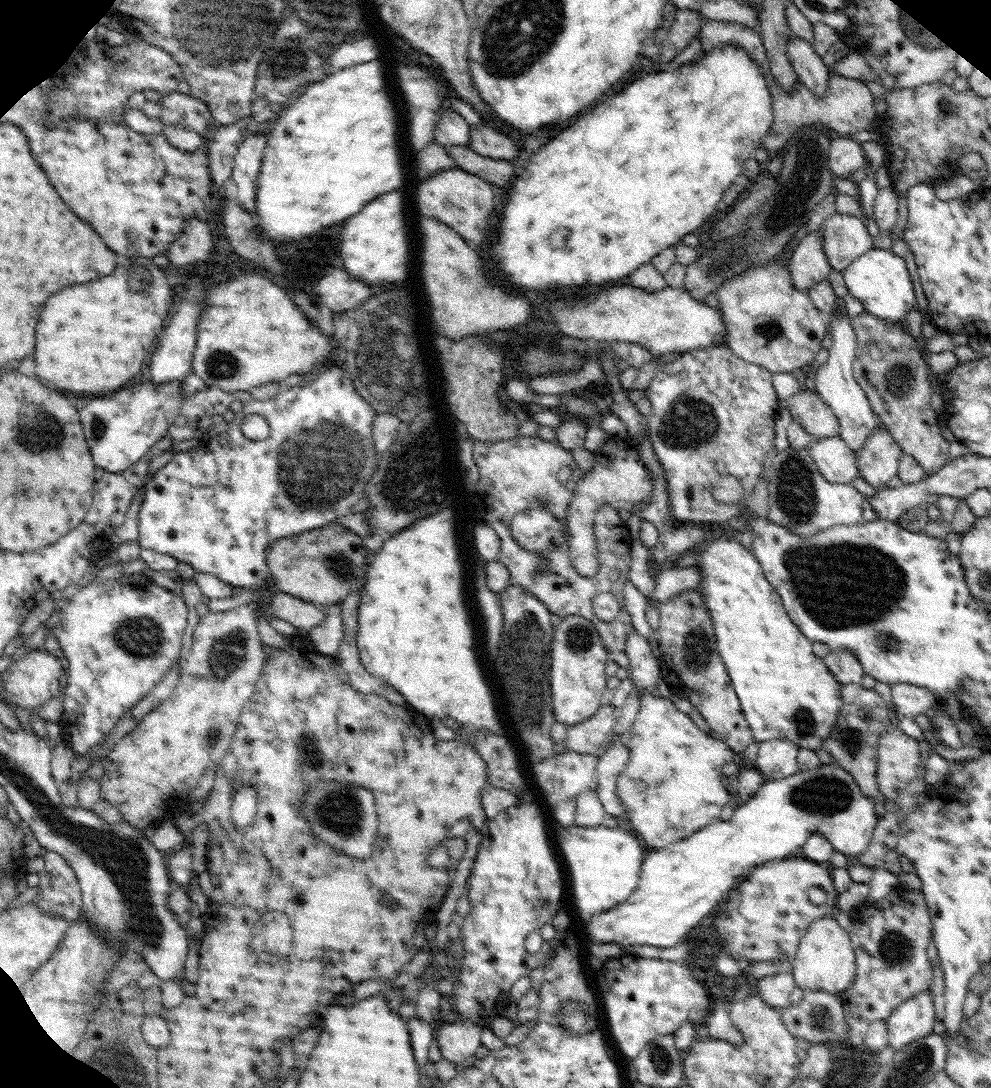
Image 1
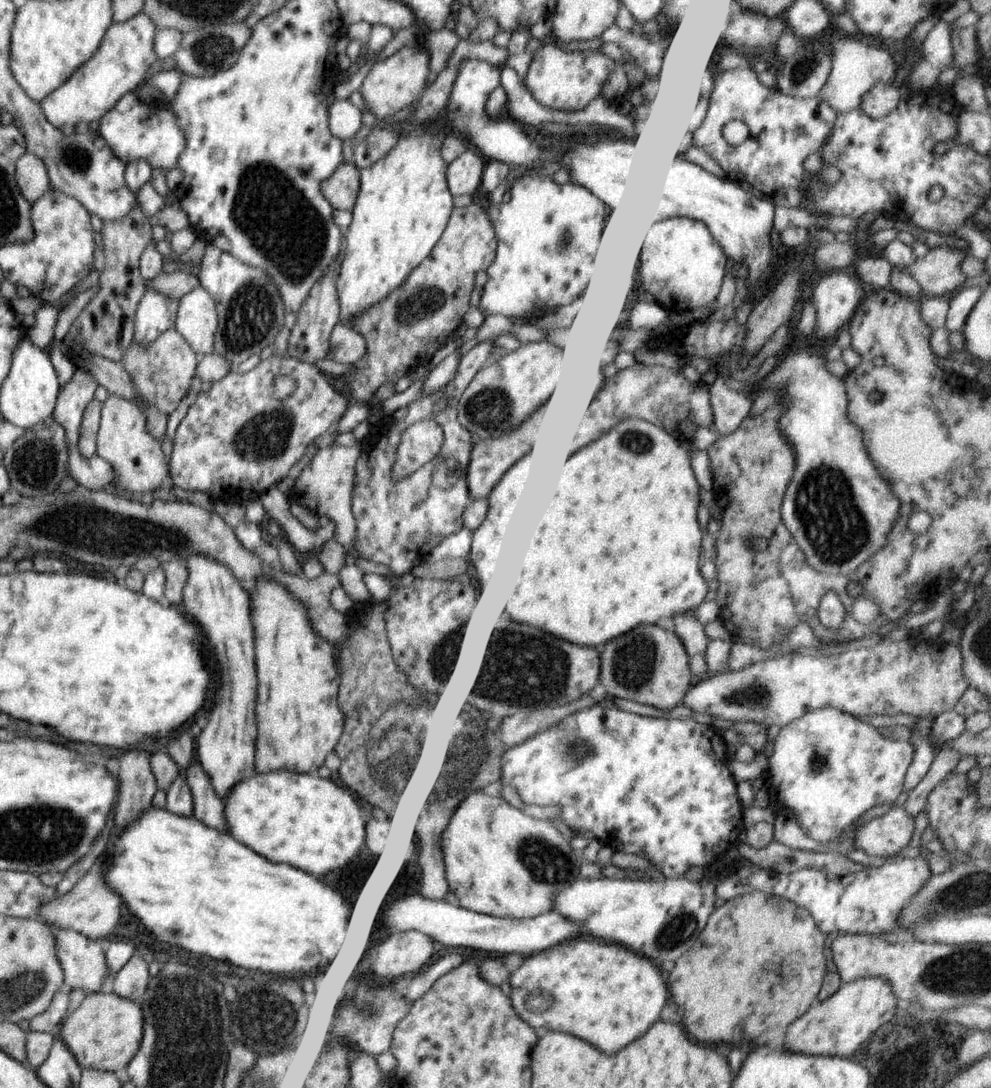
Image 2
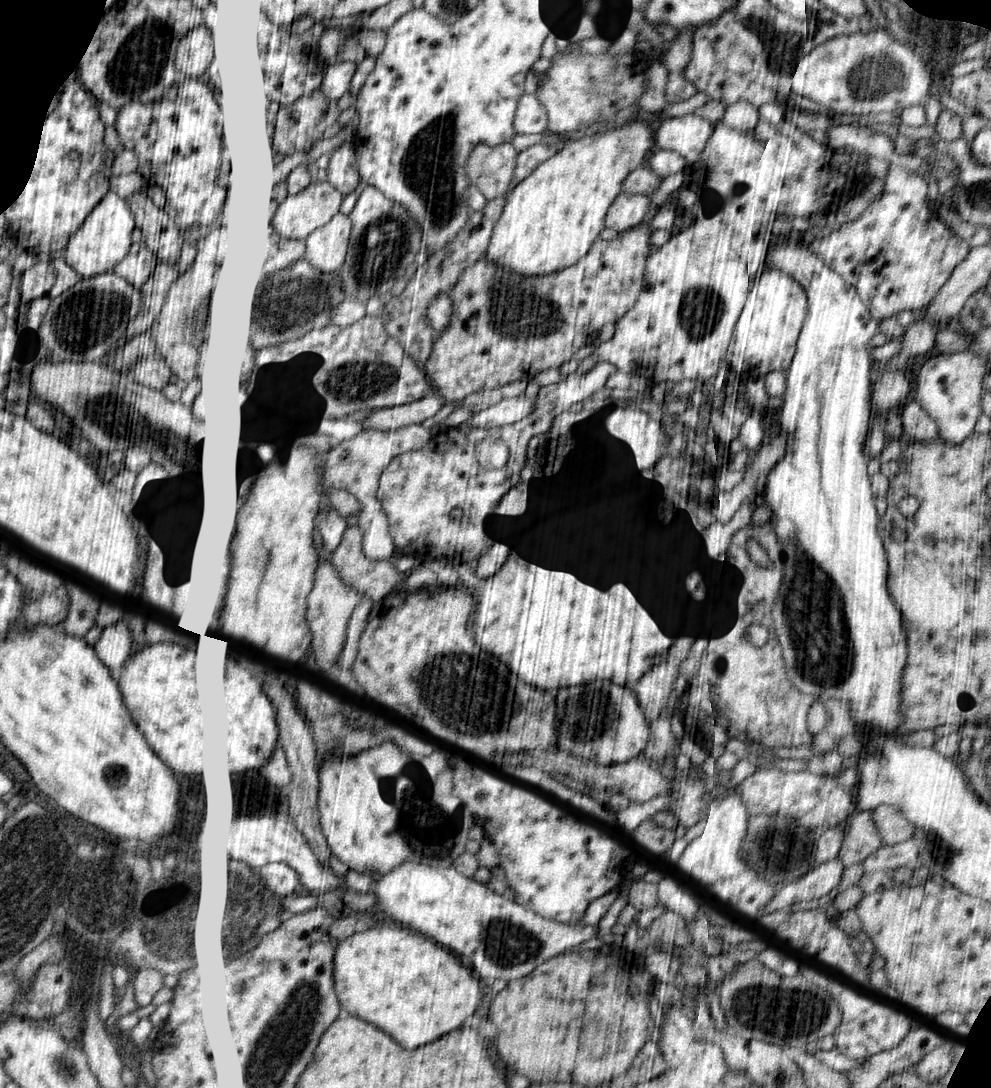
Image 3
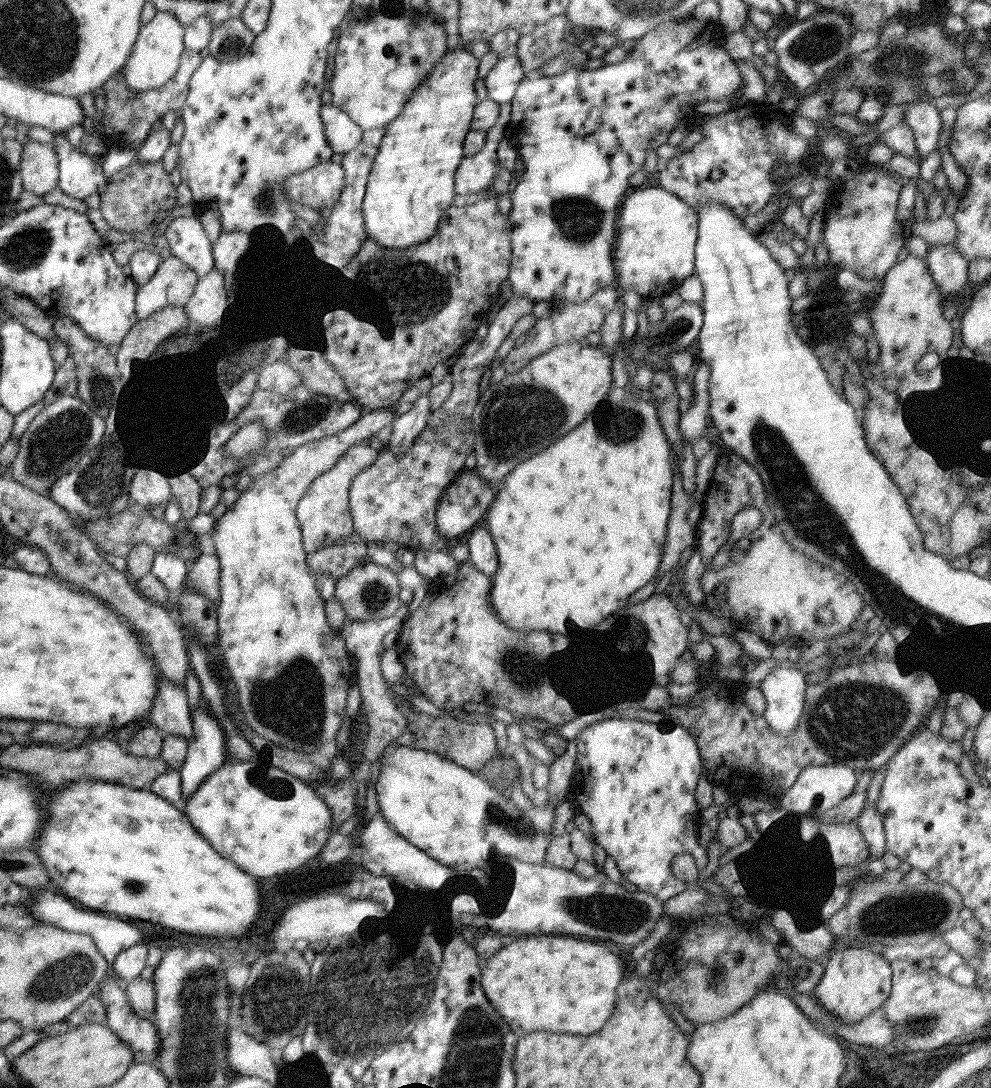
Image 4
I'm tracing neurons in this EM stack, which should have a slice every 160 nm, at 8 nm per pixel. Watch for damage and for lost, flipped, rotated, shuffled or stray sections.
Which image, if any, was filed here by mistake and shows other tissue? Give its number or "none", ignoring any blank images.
none

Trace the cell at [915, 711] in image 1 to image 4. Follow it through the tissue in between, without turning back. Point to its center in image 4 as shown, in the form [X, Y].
[343, 135]

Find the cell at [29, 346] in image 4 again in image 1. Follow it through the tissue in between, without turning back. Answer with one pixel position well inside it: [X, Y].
[878, 279]

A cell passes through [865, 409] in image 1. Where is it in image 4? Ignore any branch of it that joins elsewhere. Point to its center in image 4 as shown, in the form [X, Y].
[173, 284]

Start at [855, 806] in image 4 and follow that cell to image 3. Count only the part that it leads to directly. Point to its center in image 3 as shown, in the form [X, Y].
[819, 882]

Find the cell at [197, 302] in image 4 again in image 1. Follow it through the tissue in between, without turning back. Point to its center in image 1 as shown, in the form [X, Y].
[836, 462]

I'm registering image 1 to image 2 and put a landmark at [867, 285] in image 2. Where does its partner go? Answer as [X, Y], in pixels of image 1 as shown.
[492, 985]

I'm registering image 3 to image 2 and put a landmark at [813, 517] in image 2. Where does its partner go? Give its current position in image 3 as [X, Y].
[803, 624]

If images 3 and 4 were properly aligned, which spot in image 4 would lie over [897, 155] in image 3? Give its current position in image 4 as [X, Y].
[697, 53]

